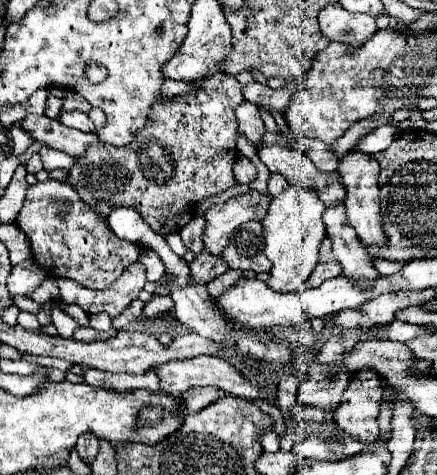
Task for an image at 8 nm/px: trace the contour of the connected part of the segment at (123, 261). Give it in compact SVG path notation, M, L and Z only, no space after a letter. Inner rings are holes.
M46 180L30 186L16 224L28 236L32 256L50 278L70 278L92 290L110 288L124 268L134 264L140 256L140 248L116 238L110 228L88 206L84 206L84 202L80 202L80 196L68 186L68 182Z

